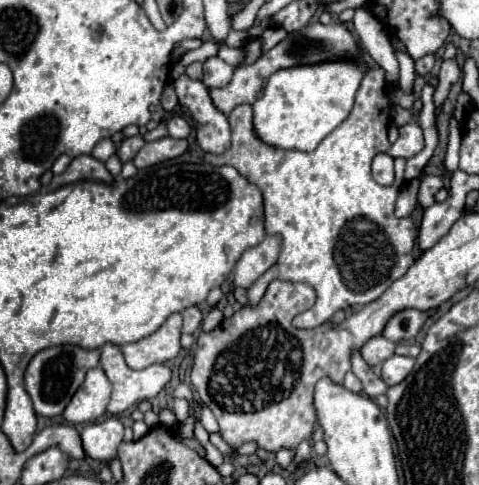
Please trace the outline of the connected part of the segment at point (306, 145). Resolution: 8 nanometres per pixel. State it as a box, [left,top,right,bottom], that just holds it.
[252,57,368,151]

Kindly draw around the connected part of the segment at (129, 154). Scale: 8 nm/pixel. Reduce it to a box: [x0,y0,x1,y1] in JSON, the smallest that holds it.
[116,135,144,163]

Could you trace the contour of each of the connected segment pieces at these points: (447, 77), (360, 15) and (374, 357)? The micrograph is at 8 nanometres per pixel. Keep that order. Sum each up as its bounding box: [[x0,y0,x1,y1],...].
[[434,61,460,115],[352,7,398,85],[362,335,396,367]]

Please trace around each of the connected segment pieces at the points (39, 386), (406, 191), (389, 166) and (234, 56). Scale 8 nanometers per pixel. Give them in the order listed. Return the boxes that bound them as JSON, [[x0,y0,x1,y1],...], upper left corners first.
[[24,345,100,417],[396,179,420,217],[372,153,394,185],[218,45,244,67]]

